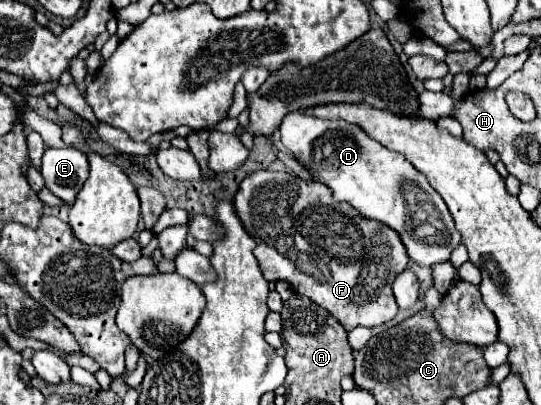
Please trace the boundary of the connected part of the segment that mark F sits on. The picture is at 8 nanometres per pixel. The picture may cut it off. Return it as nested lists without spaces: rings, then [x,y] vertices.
[[[252,172],[240,182],[234,206],[246,226],[246,232],[258,244],[254,256],[258,258],[260,270],[268,282],[284,280],[292,284],[298,294],[308,296],[318,306],[324,306],[348,332],[356,326],[376,328],[396,316],[398,306],[392,296],[392,282],[406,270],[408,264],[406,248],[402,248],[398,232],[386,228],[386,224],[360,218],[360,214],[346,202],[334,202],[330,188],[324,184],[304,182],[288,172]]]

